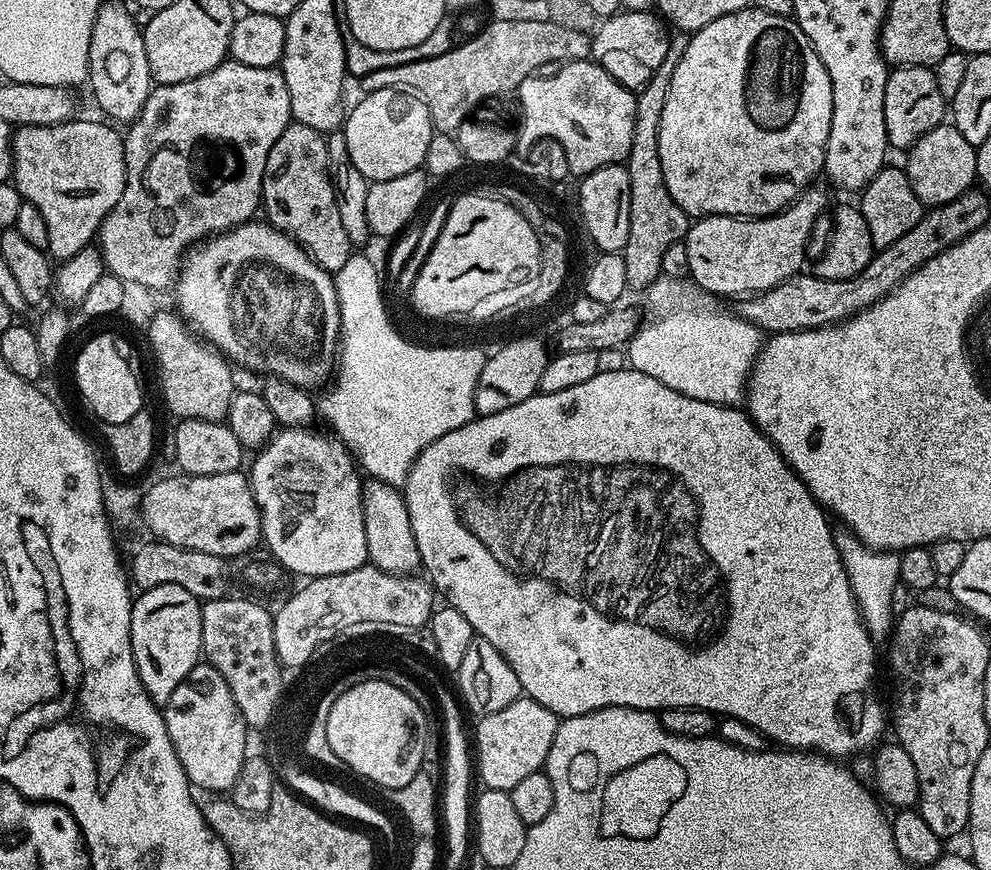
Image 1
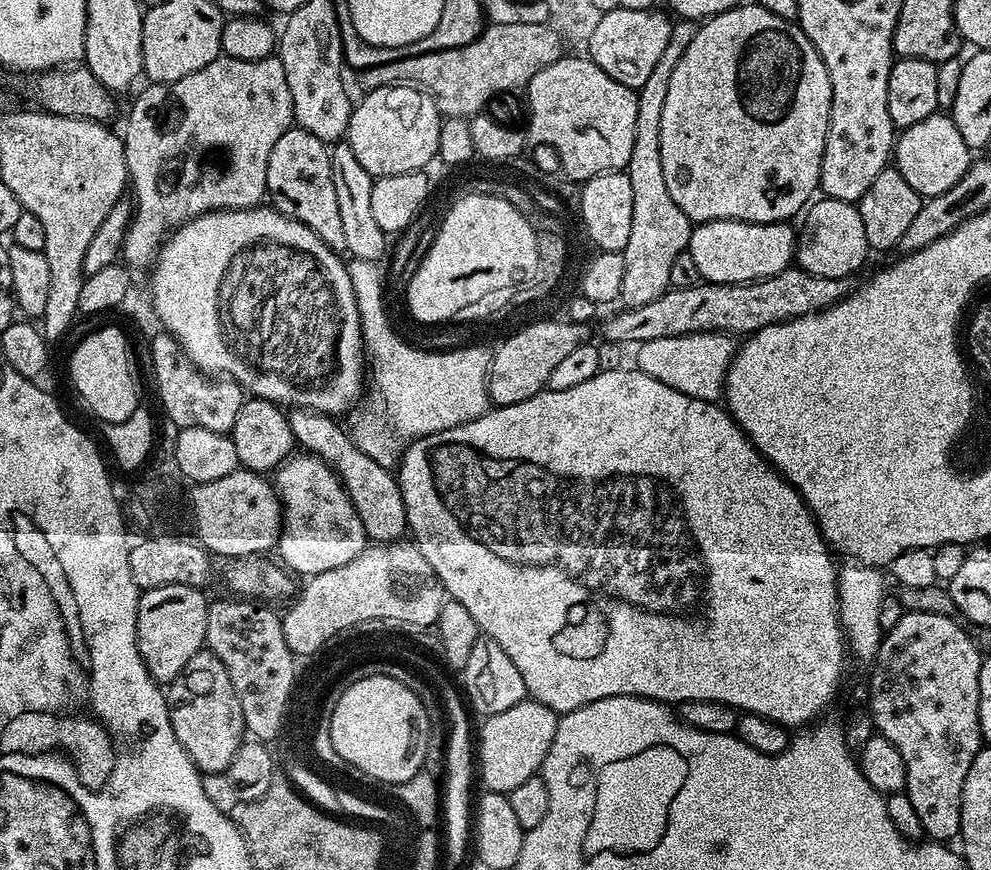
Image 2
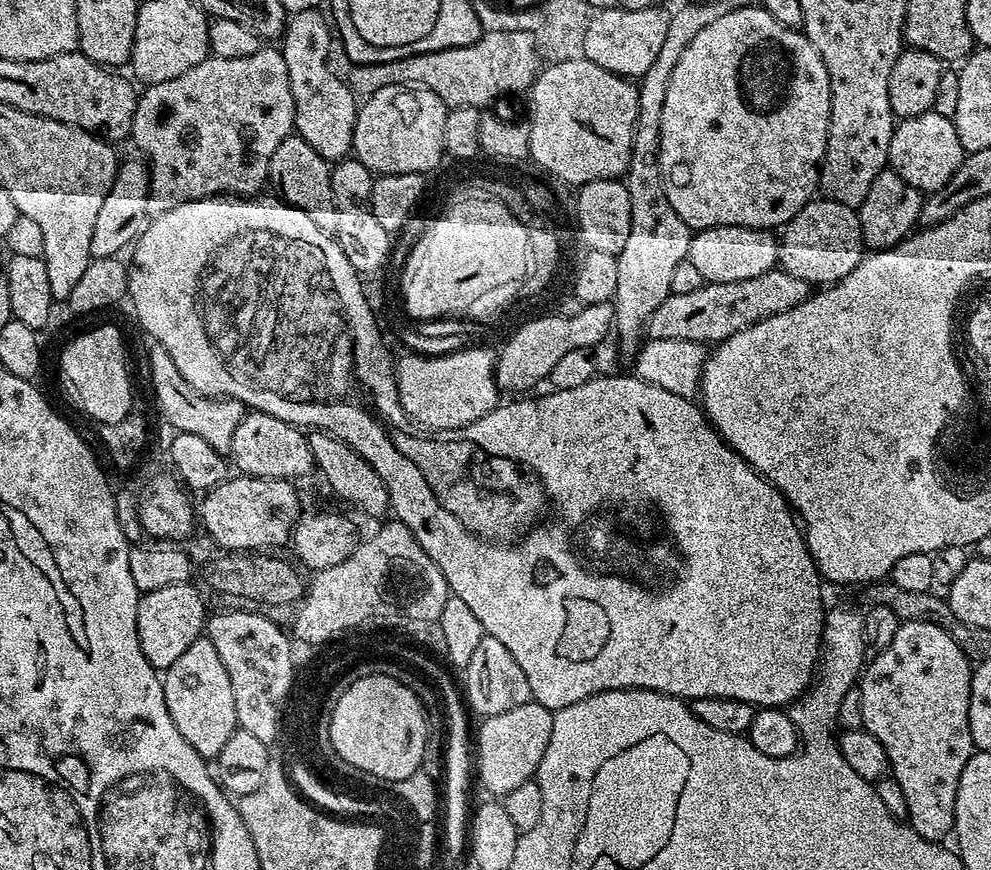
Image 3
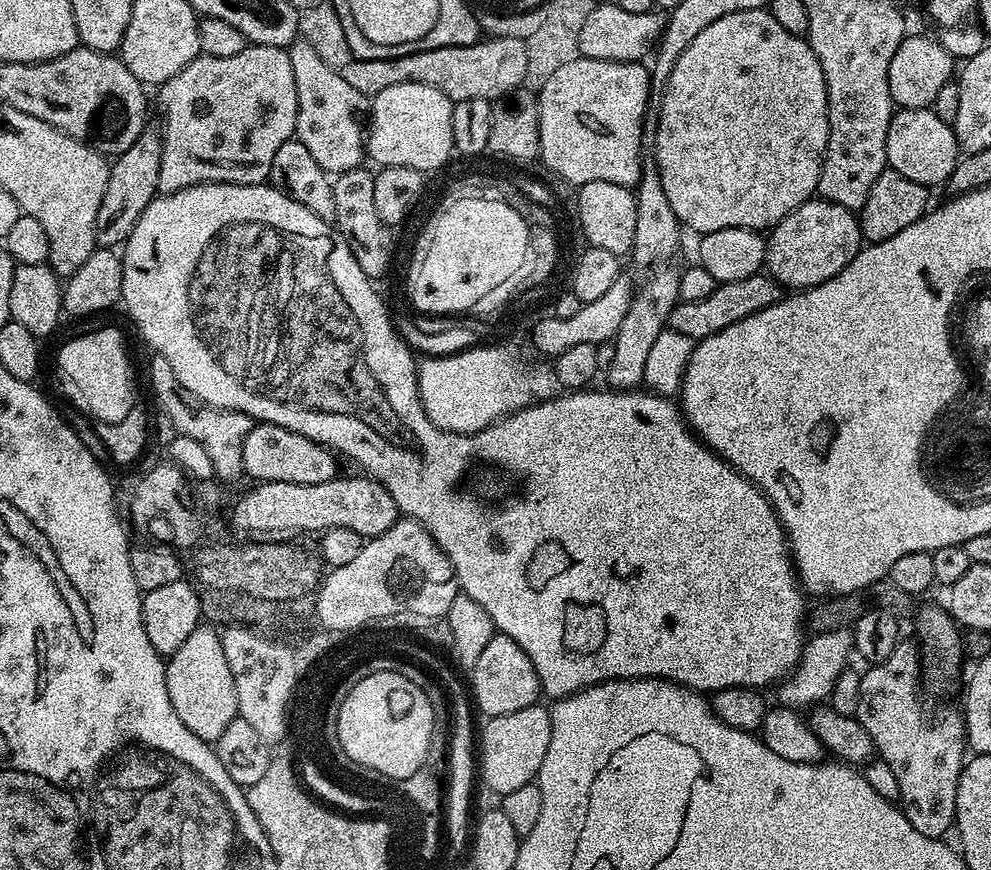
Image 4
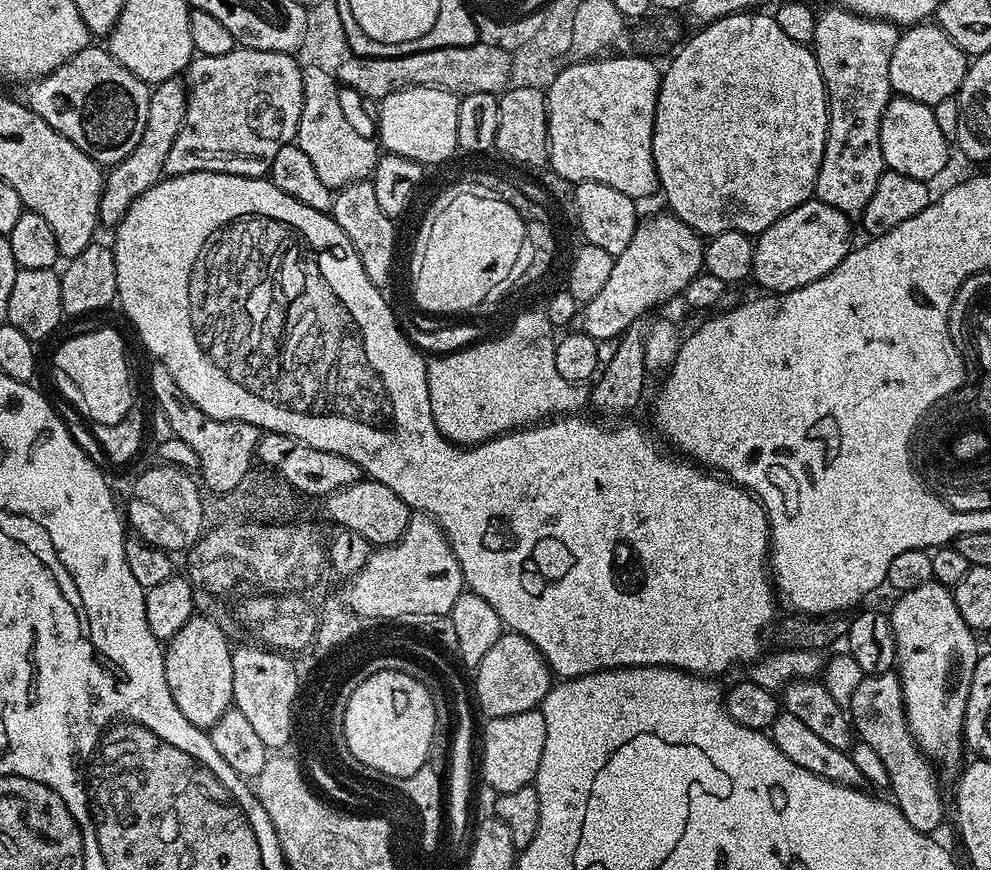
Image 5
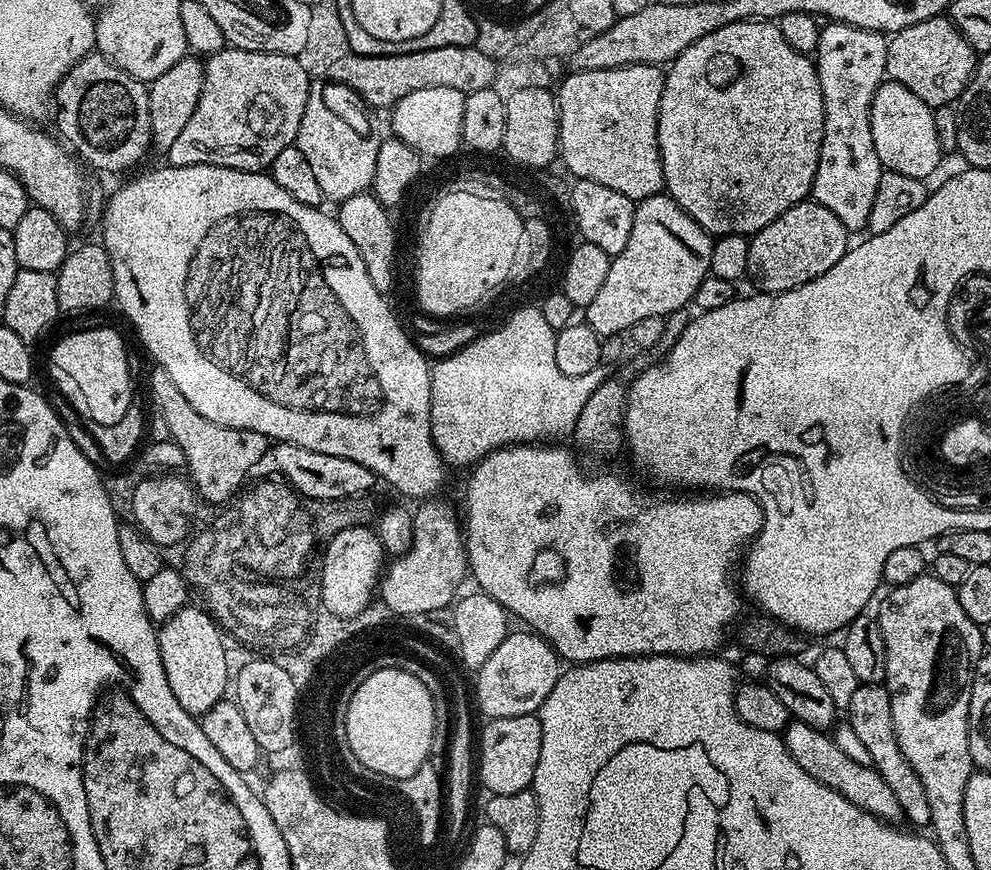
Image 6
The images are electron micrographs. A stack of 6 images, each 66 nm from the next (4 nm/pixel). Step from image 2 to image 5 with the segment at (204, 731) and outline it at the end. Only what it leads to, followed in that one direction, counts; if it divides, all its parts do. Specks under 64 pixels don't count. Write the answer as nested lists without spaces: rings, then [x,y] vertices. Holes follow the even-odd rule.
[[[193,614],[186,622],[186,626],[182,626],[182,630],[178,630],[178,634],[174,634],[174,638],[167,641],[164,648],[166,686],[170,686],[170,694],[174,694],[174,703],[178,705],[178,710],[182,710],[182,714],[186,714],[186,718],[190,722],[194,722],[194,726],[205,730],[211,730],[214,722],[218,722],[218,718],[222,718],[222,714],[226,714],[226,710],[233,707],[232,654],[234,648],[233,645],[228,645],[228,636],[223,632],[225,629],[215,619],[213,620],[208,616]]]

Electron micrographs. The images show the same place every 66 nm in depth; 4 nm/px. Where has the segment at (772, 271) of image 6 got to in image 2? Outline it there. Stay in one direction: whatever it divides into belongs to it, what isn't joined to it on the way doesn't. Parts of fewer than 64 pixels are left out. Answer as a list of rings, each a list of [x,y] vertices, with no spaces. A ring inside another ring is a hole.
[[[820,198],[807,209],[803,220],[804,229],[799,229],[794,257],[799,268],[822,278],[842,280],[855,277],[854,274],[863,266],[864,259],[870,256],[859,207],[850,202]]]

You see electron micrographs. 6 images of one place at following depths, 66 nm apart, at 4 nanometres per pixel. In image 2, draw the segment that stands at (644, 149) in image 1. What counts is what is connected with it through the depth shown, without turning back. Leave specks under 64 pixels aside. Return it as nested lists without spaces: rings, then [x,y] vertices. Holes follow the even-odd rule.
[[[680,18],[673,23],[662,58],[636,92],[638,122],[634,122],[634,150],[630,150],[626,169],[634,198],[634,218],[630,221],[630,238],[623,251],[626,270],[622,274],[620,300],[624,308],[646,306],[646,302],[654,302],[668,291],[674,258],[688,251],[692,237],[693,221],[678,210],[678,202],[670,198],[662,175],[662,109],[666,107],[666,94],[670,90],[670,74],[674,74],[674,66],[686,54],[686,46],[690,46],[696,30],[697,25],[691,20]]]

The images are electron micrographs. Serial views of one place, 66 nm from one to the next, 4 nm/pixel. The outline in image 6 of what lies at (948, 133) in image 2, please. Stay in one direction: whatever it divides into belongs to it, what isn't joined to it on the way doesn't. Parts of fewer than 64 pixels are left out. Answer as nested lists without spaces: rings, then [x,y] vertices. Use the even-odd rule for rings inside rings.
[[[889,79],[878,86],[870,106],[870,134],[874,134],[874,150],[878,150],[878,158],[887,171],[910,174],[910,178],[923,181],[935,174],[942,149],[938,130],[934,130],[934,110],[906,86]]]

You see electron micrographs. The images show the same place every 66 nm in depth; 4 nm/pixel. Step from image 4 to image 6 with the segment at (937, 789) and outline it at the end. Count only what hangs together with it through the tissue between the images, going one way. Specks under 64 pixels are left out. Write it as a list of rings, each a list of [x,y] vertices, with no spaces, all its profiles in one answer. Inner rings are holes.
[[[860,684],[846,709],[846,722],[854,728],[859,741],[866,746],[870,754],[872,767],[886,781],[886,786],[894,790],[894,798],[898,798],[903,819],[909,820],[917,829],[924,830],[932,823],[930,802],[926,802],[926,790],[922,790],[922,782],[918,774],[906,762],[902,750],[898,746],[898,738],[894,734],[894,718],[890,714],[890,694],[884,684]]]

